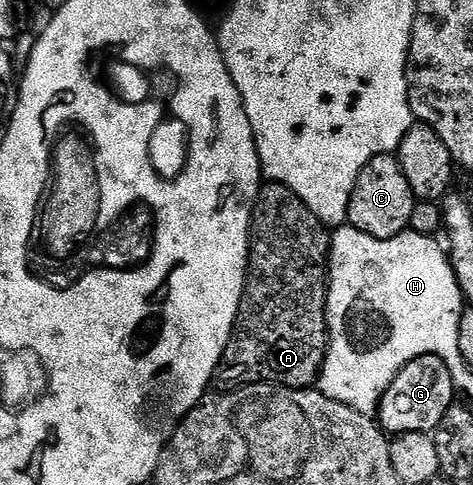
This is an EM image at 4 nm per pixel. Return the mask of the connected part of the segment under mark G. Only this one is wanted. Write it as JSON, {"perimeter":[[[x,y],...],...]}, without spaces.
{"perimeter":[[[416,357],[380,396],[378,424],[389,435],[432,433],[438,427],[438,423],[442,423],[442,415],[446,415],[456,396],[456,386],[452,384],[450,371],[441,357]]]}

